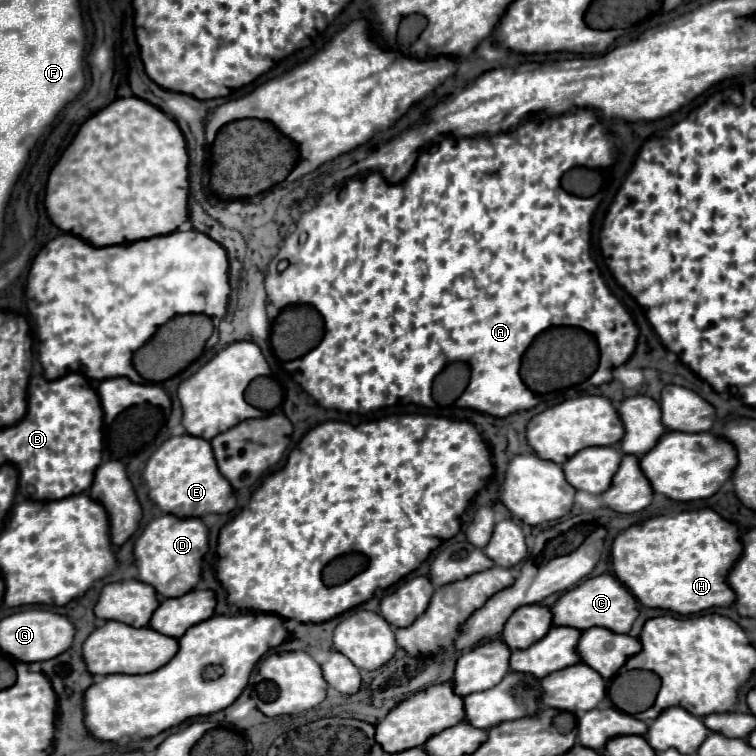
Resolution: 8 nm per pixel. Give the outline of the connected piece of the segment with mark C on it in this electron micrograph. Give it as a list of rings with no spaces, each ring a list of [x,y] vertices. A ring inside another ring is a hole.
[[[600,574],[596,578],[588,578],[578,586],[570,588],[550,606],[550,612],[552,612],[554,626],[568,626],[576,630],[588,630],[600,626],[618,634],[628,634],[632,622],[638,616],[634,596],[612,574]]]

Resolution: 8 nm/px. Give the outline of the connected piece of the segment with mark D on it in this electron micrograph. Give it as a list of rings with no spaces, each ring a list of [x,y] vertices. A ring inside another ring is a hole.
[[[164,514],[154,518],[134,544],[134,562],[142,582],[150,584],[162,598],[178,598],[200,582],[200,562],[208,550],[208,528],[200,518],[176,518]]]

